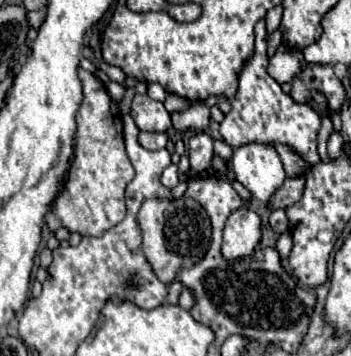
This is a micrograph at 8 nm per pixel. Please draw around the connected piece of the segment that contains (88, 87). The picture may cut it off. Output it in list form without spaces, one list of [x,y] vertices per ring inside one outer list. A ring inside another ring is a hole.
[[[78,68],[78,78],[82,82],[84,100],[76,114],[78,128],[74,136],[74,152],[66,172],[64,188],[50,206],[46,224],[50,230],[64,226],[70,232],[80,232],[82,236],[102,236],[108,228],[116,226],[126,216],[124,190],[134,176],[134,168],[124,148],[120,112],[114,110],[114,102],[104,84],[82,68]]]

